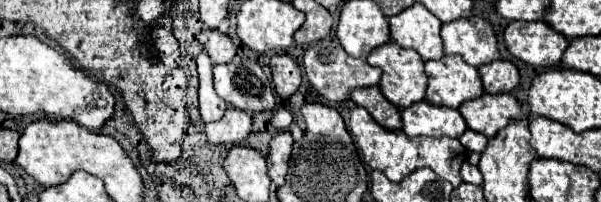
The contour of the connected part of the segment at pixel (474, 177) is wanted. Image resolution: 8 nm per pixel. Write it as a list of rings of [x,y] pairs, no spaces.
[[[467,161],[461,165],[461,177],[463,177],[465,183],[473,183],[473,185],[481,185],[481,181],[483,181],[481,173],[479,173],[479,167],[475,167]]]

